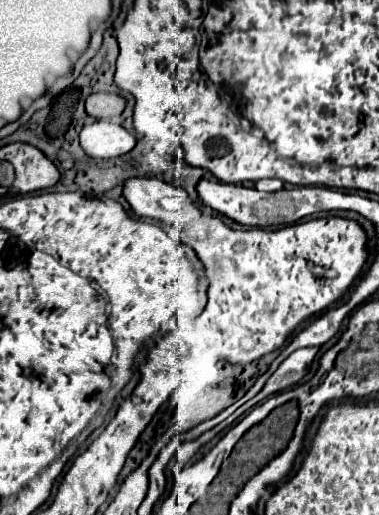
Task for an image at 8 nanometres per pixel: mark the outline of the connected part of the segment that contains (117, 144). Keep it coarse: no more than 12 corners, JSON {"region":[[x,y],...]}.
{"region":[[96,120],[80,132],[92,158],[130,152],[136,138],[120,124]]}

